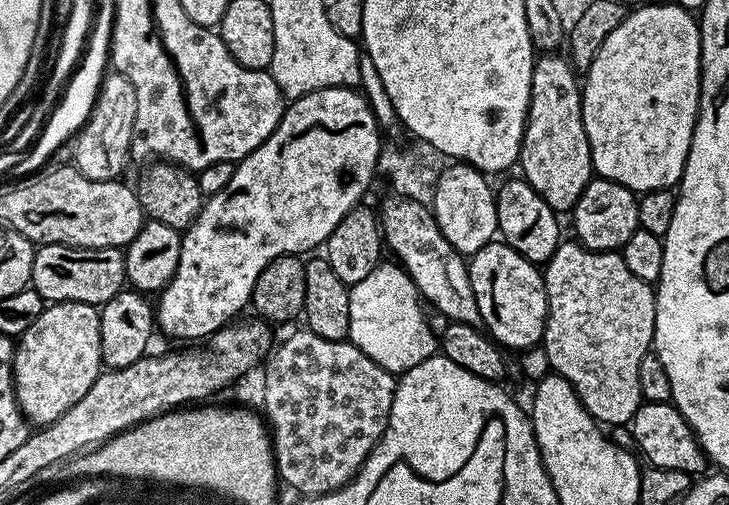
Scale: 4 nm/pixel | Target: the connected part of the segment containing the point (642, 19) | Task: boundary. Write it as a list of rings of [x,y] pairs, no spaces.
[[[672,2],[672,4],[648,4],[645,8],[638,9],[637,12],[629,11],[627,18],[618,26],[618,30],[613,30],[610,38],[606,38],[606,42],[602,42],[602,50],[598,50],[590,70],[582,80],[584,129],[586,138],[590,142],[592,166],[597,177],[618,182],[637,194],[659,188],[675,189],[679,185],[694,134],[696,116],[700,112],[700,69],[700,26],[697,17],[689,9]]]

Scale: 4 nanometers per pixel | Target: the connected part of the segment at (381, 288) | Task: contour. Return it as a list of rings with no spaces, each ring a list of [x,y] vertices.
[[[391,263],[377,264],[370,274],[366,274],[366,278],[362,278],[362,282],[349,287],[348,340],[387,372],[403,374],[418,366],[418,362],[426,362],[426,358],[437,355],[438,336],[428,325],[425,305],[416,284],[399,263]]]

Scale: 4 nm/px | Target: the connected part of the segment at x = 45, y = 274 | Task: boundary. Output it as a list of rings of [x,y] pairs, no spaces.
[[[41,244],[32,254],[32,279],[30,287],[46,302],[82,302],[83,304],[105,304],[114,294],[125,287],[124,253],[118,248],[79,248],[65,244]]]

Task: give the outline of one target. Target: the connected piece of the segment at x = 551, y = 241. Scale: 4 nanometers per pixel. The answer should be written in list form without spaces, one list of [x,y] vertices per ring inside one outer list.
[[[508,180],[495,193],[499,239],[520,255],[521,261],[537,266],[547,264],[554,250],[562,243],[558,213],[528,185],[527,180]]]

